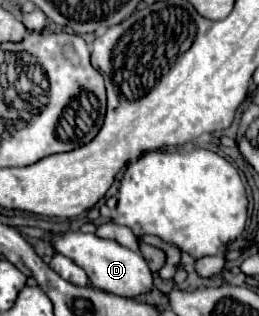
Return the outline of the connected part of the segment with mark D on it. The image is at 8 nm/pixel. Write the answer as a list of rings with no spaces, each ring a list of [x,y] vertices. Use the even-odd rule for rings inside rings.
[[[66,232],[58,236],[54,242],[56,252],[70,258],[74,264],[78,264],[90,278],[94,288],[100,288],[104,292],[124,296],[124,298],[136,298],[140,294],[148,294],[154,286],[154,276],[142,258],[142,254],[136,254],[124,246],[120,246],[114,240],[98,238],[96,234],[84,234],[84,232]]]

